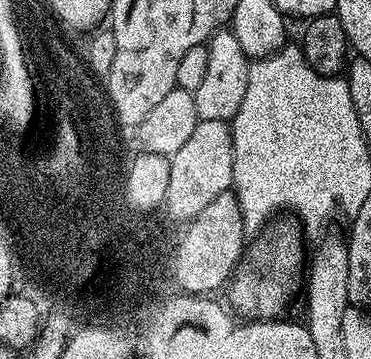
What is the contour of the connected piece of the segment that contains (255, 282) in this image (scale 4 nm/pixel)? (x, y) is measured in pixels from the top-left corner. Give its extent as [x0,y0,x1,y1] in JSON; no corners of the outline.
[228,215,306,321]

